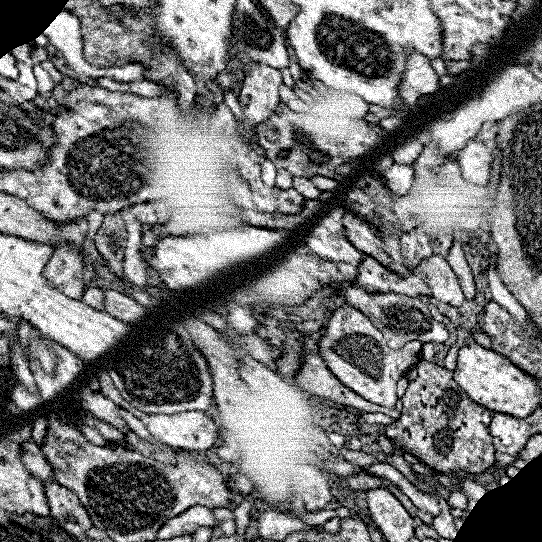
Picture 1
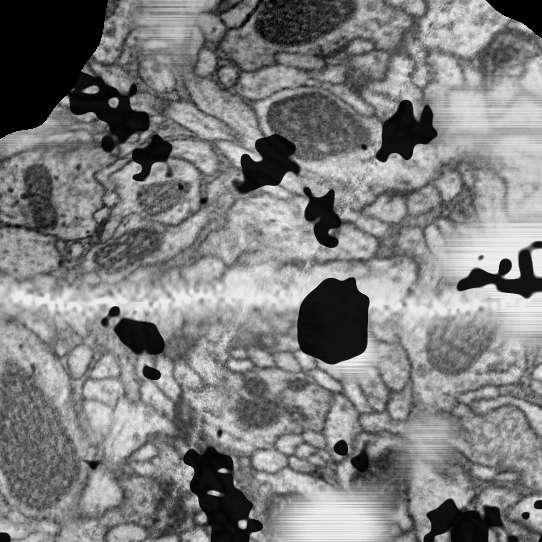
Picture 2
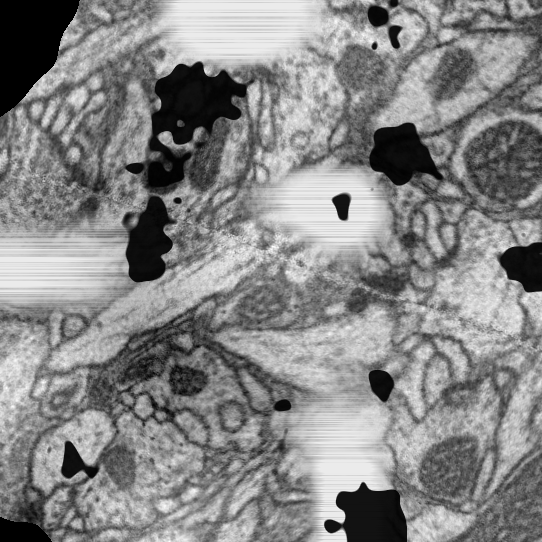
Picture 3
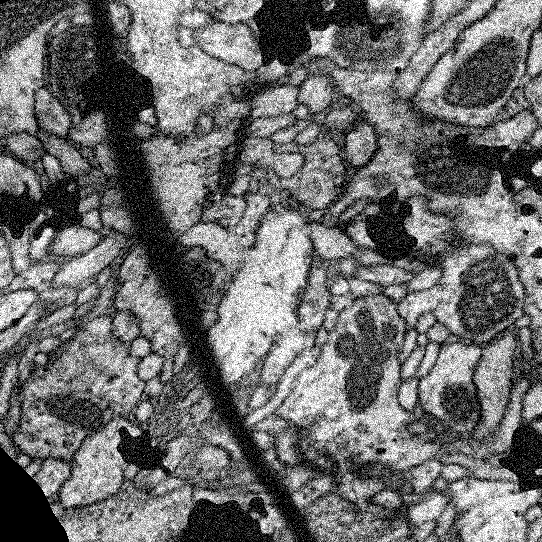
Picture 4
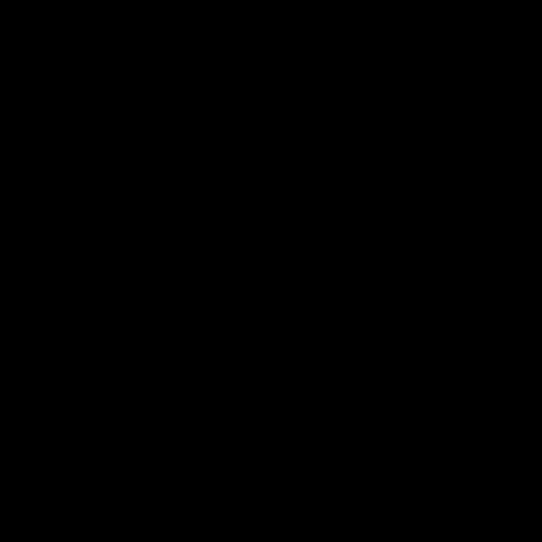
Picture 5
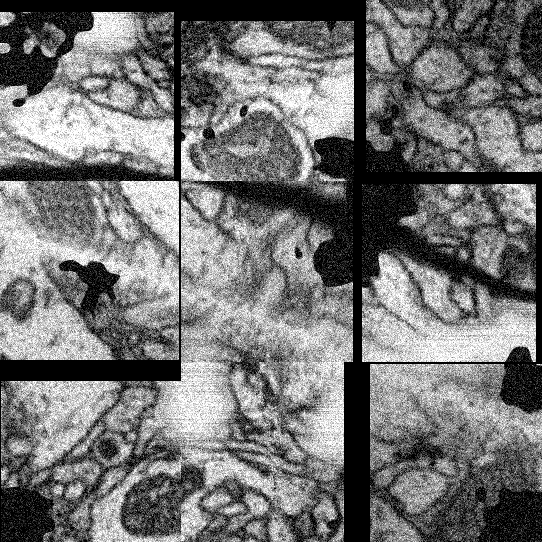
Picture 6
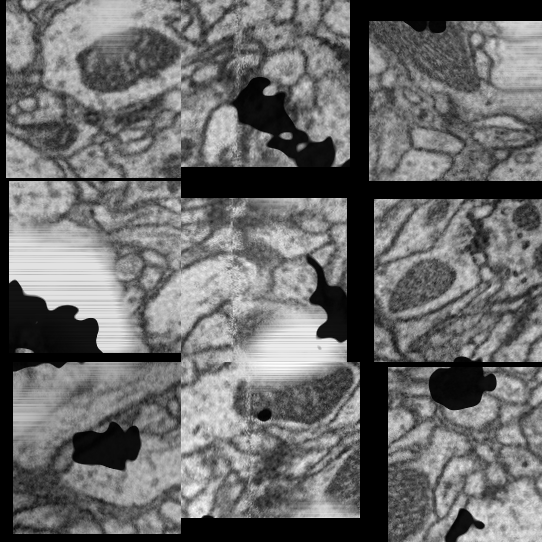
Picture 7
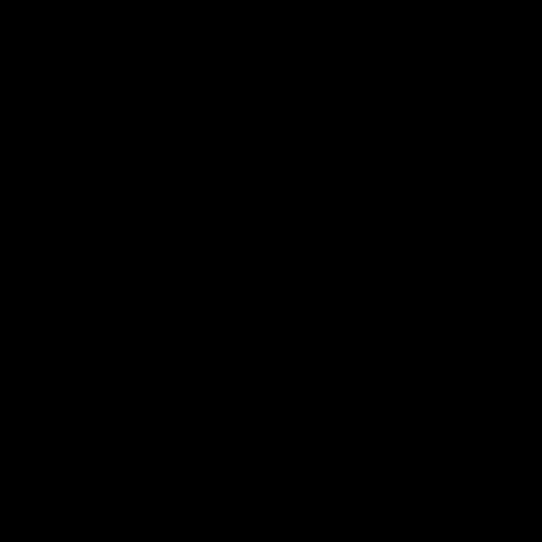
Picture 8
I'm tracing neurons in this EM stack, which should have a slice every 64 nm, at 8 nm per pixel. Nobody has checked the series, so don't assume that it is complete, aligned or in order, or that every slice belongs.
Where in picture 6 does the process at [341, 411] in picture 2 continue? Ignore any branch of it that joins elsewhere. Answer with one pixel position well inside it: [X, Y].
[122, 416]

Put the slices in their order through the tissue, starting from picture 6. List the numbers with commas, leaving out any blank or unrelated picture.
6, 7, 1, 2, 4, 3

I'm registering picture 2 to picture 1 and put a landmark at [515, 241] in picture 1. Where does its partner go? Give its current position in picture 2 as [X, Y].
[32, 365]

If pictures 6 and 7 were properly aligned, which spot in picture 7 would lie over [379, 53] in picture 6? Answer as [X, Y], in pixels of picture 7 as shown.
[424, 435]

